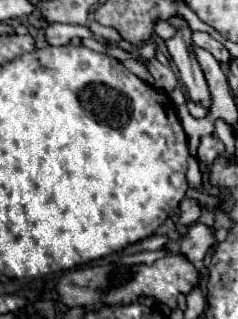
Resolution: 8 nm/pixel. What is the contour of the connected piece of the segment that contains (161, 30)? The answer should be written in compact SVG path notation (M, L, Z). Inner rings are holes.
M159 18L159 20L155 22L155 26L153 26L153 32L155 32L155 36L159 36L161 40L169 40L169 38L175 36L177 30L175 30L167 20L161 20L161 18Z

